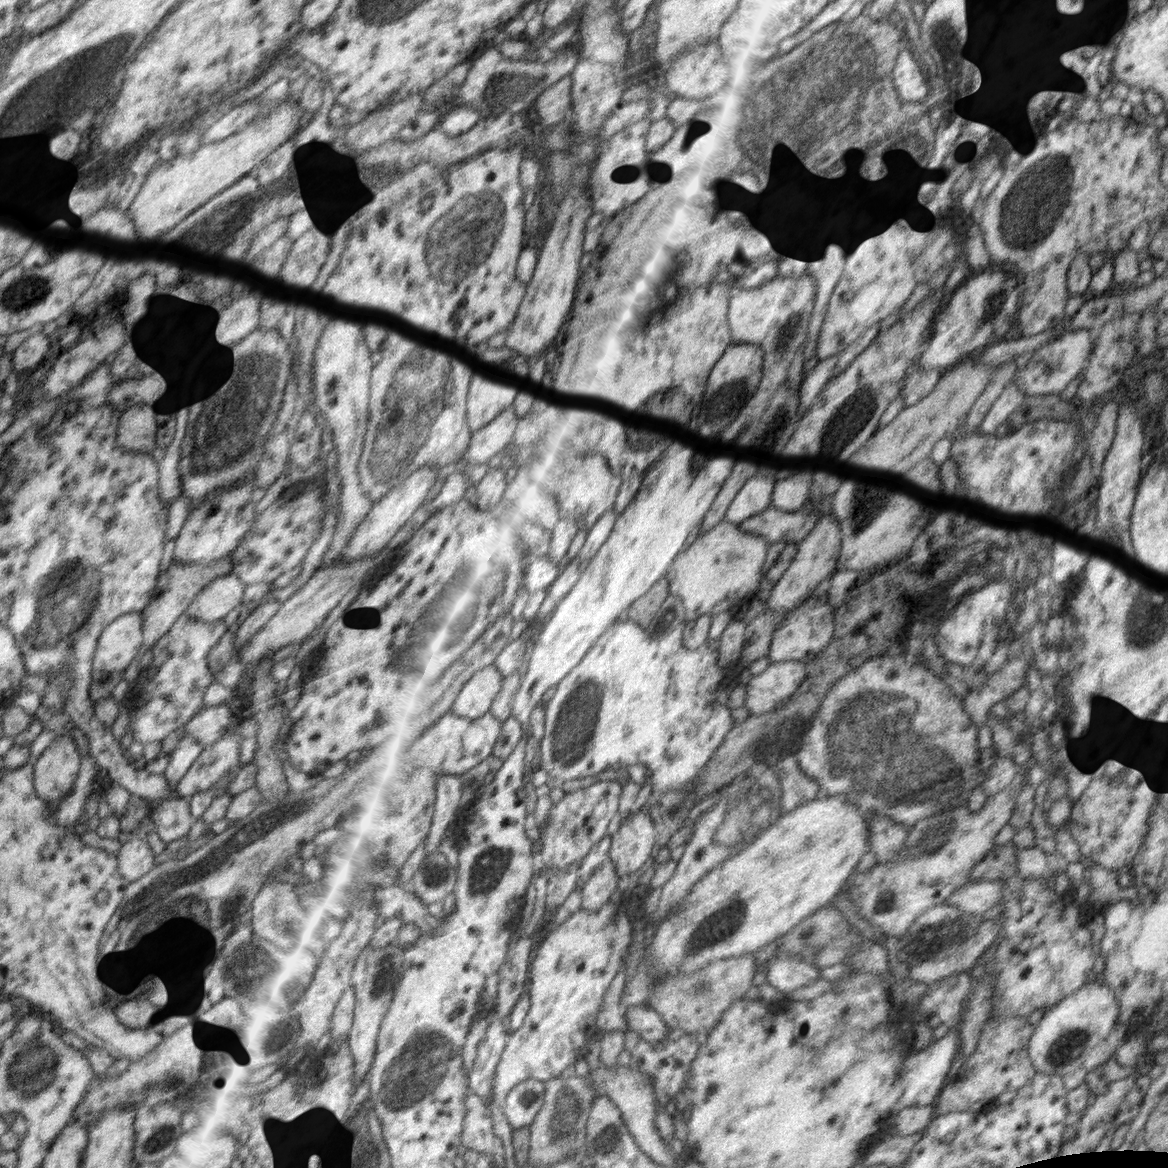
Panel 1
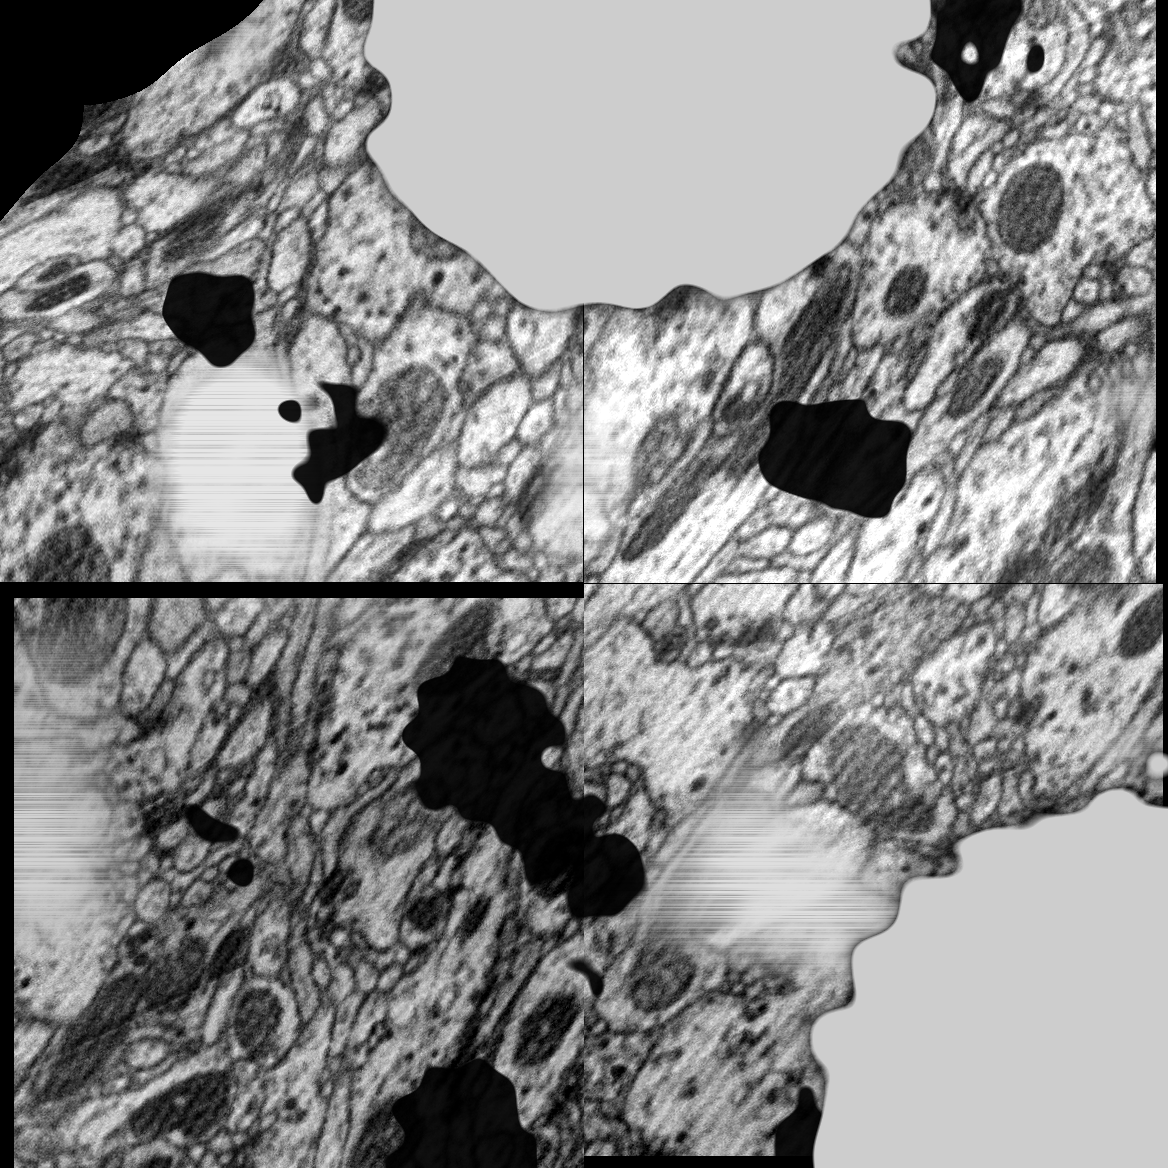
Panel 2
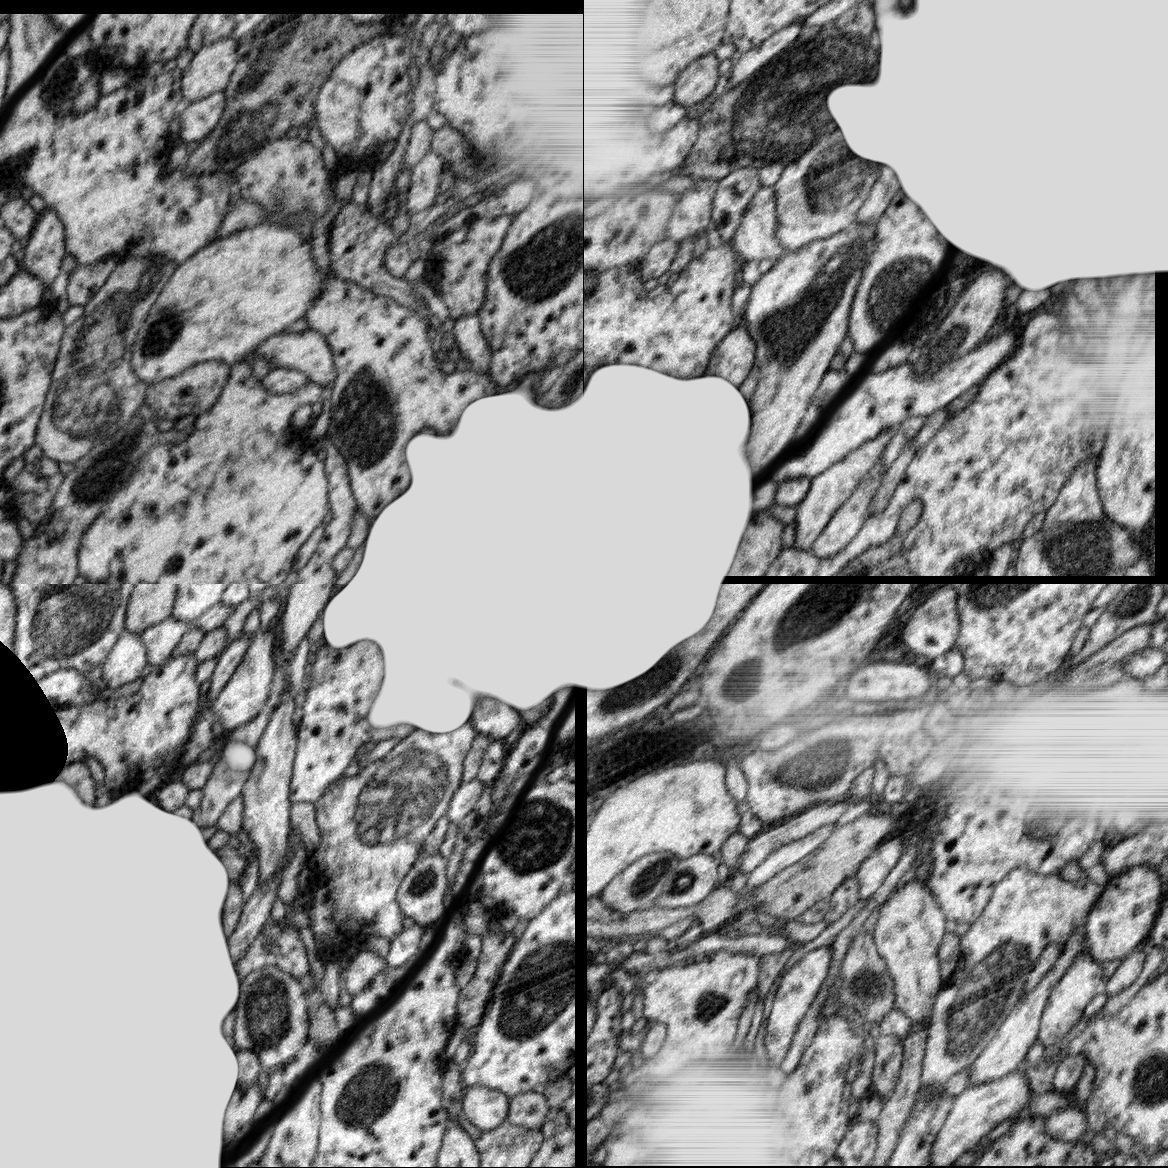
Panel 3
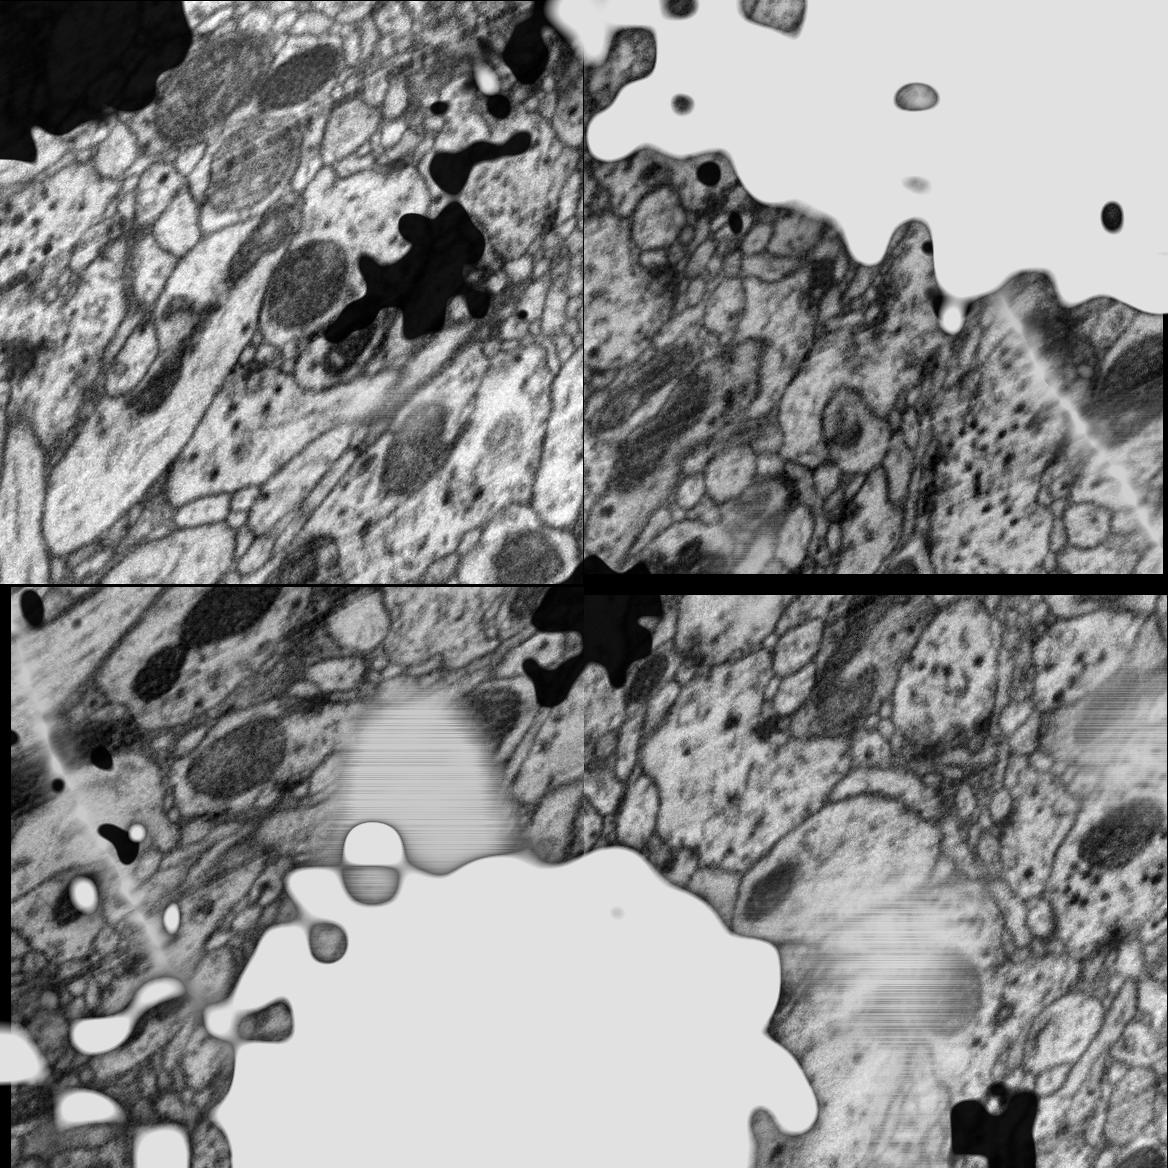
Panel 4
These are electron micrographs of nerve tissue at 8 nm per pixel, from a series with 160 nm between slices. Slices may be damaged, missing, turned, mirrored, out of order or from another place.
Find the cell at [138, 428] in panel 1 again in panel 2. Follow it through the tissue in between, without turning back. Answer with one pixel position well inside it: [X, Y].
[113, 419]

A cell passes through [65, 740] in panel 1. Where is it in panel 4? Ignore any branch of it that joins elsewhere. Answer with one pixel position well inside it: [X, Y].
[660, 220]

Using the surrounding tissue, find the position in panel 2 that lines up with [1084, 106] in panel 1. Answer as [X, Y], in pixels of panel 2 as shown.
[1065, 122]

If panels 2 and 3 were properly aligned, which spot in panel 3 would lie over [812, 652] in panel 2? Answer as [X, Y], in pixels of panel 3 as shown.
[216, 74]

